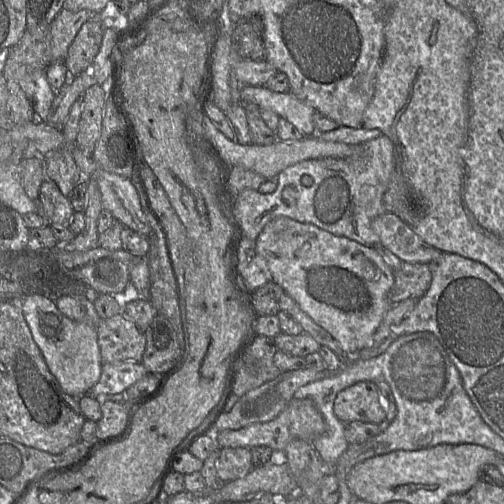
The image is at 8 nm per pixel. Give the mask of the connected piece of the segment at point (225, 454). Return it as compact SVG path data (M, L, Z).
M225 447L219 449L217 480L220 484L246 476L252 469L251 452L247 447Z

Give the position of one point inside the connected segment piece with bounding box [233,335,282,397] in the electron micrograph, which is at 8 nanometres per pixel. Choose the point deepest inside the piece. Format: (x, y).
(256, 366)

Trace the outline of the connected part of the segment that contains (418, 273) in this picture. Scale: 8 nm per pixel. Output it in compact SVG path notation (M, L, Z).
M403 262L402 266L394 270L394 285L389 292L391 304L396 304L409 298L420 299L431 285L432 274L427 264Z

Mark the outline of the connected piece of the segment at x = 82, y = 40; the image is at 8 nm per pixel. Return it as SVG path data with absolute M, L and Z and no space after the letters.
M99 20L85 22L68 48L64 64L70 77L75 77L91 68L104 34Z

